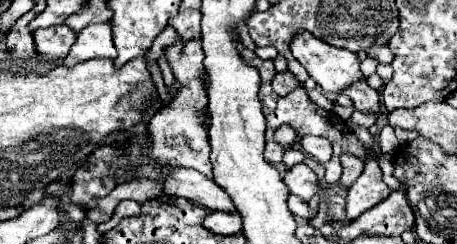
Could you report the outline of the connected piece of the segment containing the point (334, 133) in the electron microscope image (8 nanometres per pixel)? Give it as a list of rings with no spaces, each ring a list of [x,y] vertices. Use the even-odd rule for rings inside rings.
[[[237,42],[237,50],[239,50],[239,56],[241,56],[249,66],[255,66],[255,68],[259,70],[259,74],[261,74],[259,100],[261,100],[263,116],[265,116],[265,124],[267,124],[267,130],[265,130],[265,140],[267,140],[267,142],[265,142],[265,160],[269,160],[271,164],[279,164],[279,162],[281,162],[283,148],[281,148],[281,144],[275,140],[275,130],[277,130],[281,124],[291,126],[291,128],[297,132],[297,138],[303,138],[303,136],[307,136],[307,134],[313,134],[313,136],[323,136],[323,138],[327,138],[327,140],[331,142],[331,146],[333,146],[333,158],[331,158],[329,162],[323,162],[323,166],[325,166],[325,182],[327,182],[327,184],[337,184],[339,178],[341,178],[341,162],[339,162],[341,154],[347,152],[347,154],[359,156],[361,160],[365,158],[367,148],[361,144],[361,140],[357,140],[355,132],[351,132],[351,130],[347,128],[347,124],[345,124],[337,114],[327,112],[327,110],[319,108],[317,104],[313,104],[313,102],[309,100],[309,96],[305,94],[305,88],[303,88],[303,86],[301,86],[299,90],[293,90],[293,92],[289,92],[287,96],[279,98],[279,96],[273,92],[271,82],[269,82],[269,60],[257,58],[257,54],[255,54],[253,50],[249,50],[249,48],[245,48],[241,42]]]

